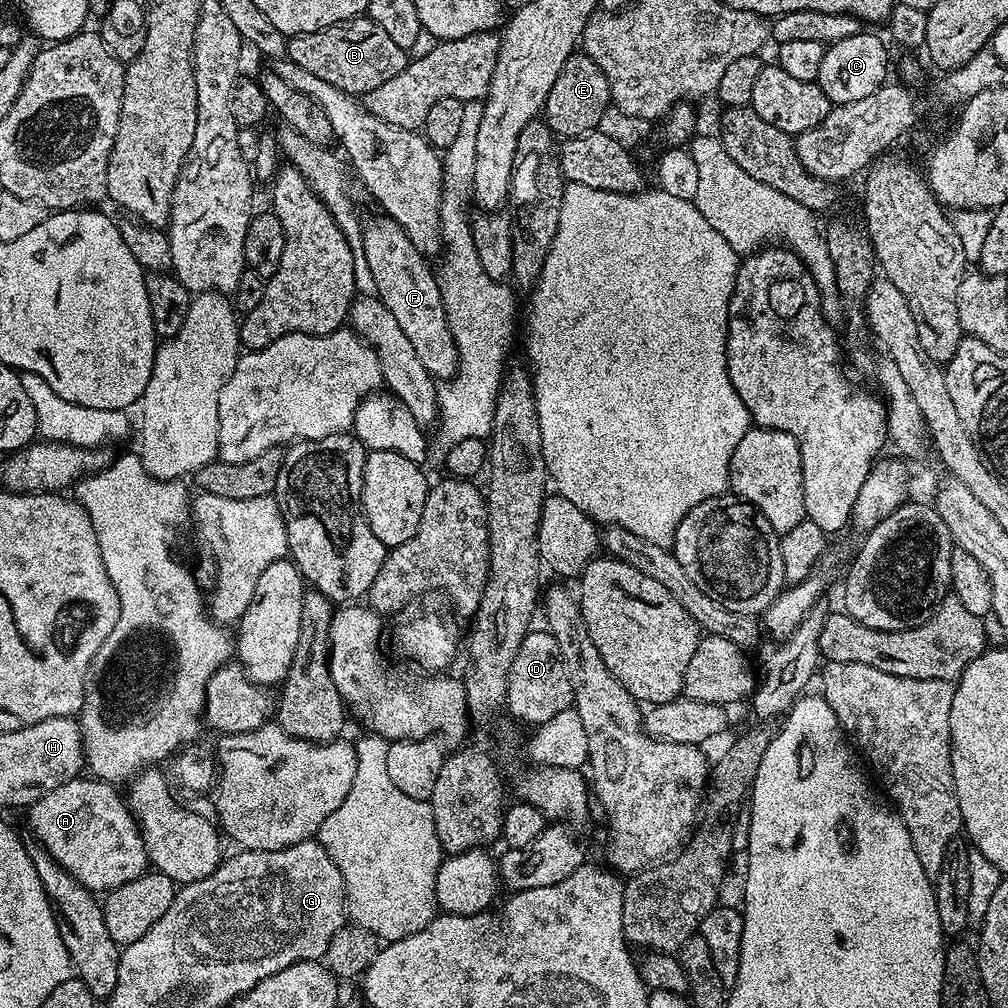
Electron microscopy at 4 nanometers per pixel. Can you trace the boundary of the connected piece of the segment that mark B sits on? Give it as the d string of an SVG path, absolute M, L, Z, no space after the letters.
M367 14L322 30L289 36L287 42L287 59L298 62L298 66L330 82L330 86L338 86L338 90L357 98L394 78L394 74L401 72L410 59L405 48L393 42L386 30L382 30L382 26L378 26L378 22L371 20Z

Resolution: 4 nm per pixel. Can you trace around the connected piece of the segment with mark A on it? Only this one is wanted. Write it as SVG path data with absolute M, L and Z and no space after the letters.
M77 778L50 790L38 798L27 809L28 824L32 827L35 843L44 848L63 866L73 878L94 894L107 894L123 883L138 879L149 871L148 855L144 840L140 837L140 825L132 817L125 797L116 793L117 789L106 780Z

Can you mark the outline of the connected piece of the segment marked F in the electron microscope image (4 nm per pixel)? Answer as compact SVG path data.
M389 218L384 222L363 225L364 257L374 278L375 295L379 296L386 310L394 314L398 326L406 333L418 358L422 358L422 366L426 366L428 373L434 378L451 378L456 375L460 359L448 329L437 273L433 265L432 268L428 265L429 257L415 248L402 226Z

